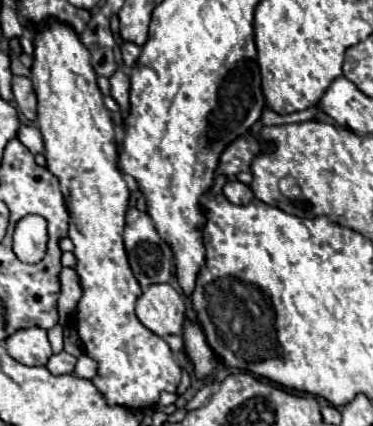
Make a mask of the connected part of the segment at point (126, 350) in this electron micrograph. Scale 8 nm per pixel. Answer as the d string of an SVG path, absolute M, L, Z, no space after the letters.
M49 21L43 31L35 31L35 59L31 67L31 81L37 93L37 125L45 143L47 169L59 179L61 193L65 195L69 211L69 239L75 245L73 255L77 259L73 269L79 275L83 289L83 295L75 309L75 325L85 353L99 363L97 375L91 381L111 407L153 407L159 403L161 391L175 393L181 381L181 369L175 363L169 345L159 335L151 333L135 315L135 301L141 295L141 287L131 273L123 245L125 213L129 207L131 191L117 167L115 125L109 109L103 105L103 95L97 87L97 75L91 67L89 51L83 47L79 35L75 35L71 27L59 21Z

